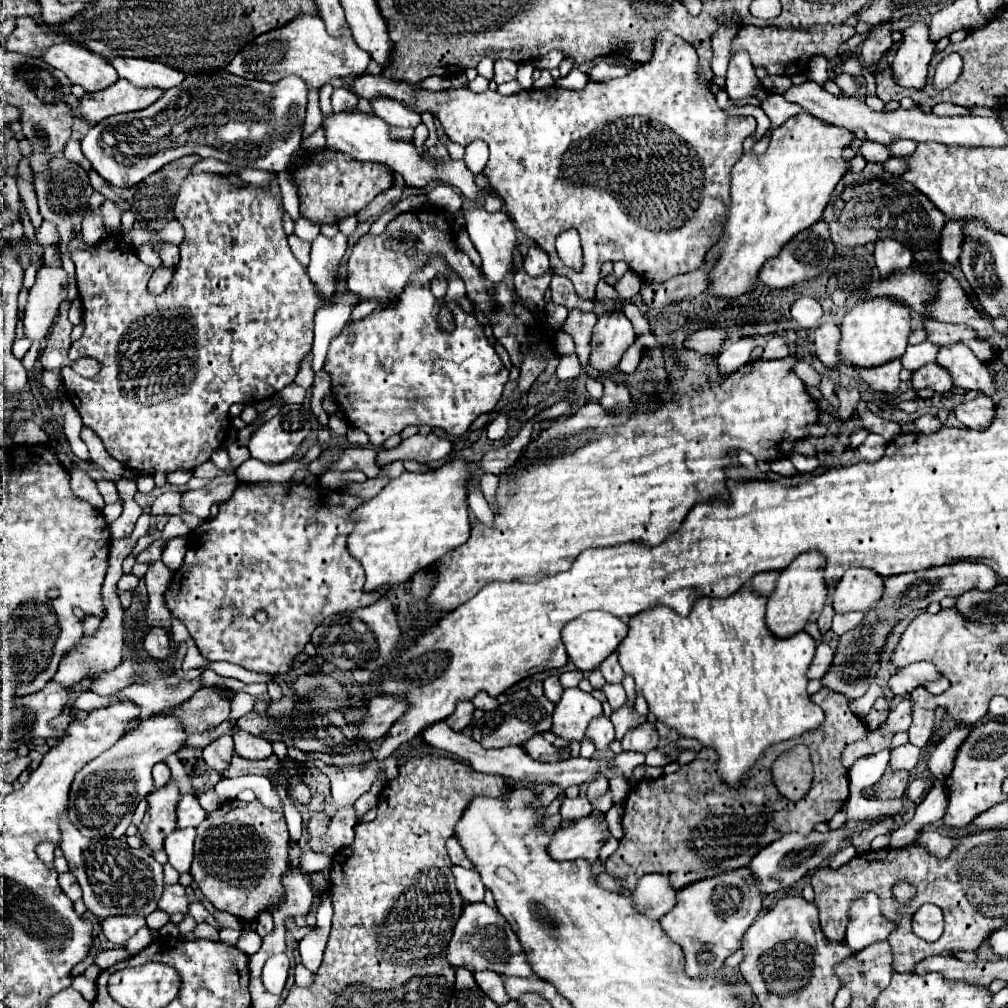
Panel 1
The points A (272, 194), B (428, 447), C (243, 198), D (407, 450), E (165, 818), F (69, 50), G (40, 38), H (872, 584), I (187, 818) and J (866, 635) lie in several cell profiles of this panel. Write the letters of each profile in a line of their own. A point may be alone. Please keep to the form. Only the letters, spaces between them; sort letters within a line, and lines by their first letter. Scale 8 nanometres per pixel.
A C
B D
E
F
G
H
I
J

